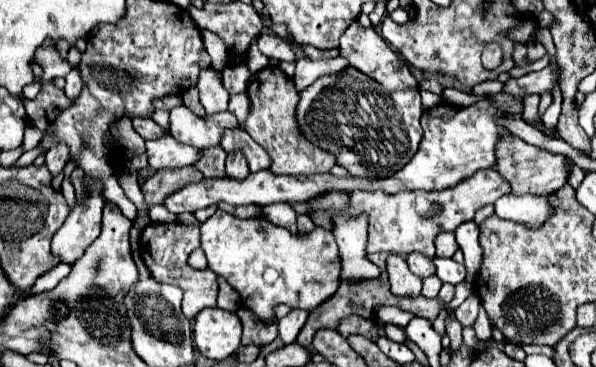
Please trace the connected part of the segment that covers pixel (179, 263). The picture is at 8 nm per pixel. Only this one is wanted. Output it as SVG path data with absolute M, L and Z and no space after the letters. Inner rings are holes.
M151 223L149 227L143 229L141 247L143 247L143 261L155 279L183 289L183 313L189 321L193 321L201 309L217 307L217 293L219 293L217 275L211 269L193 269L187 263L191 251L199 247L197 227L189 227L183 223L167 223L167 225Z

